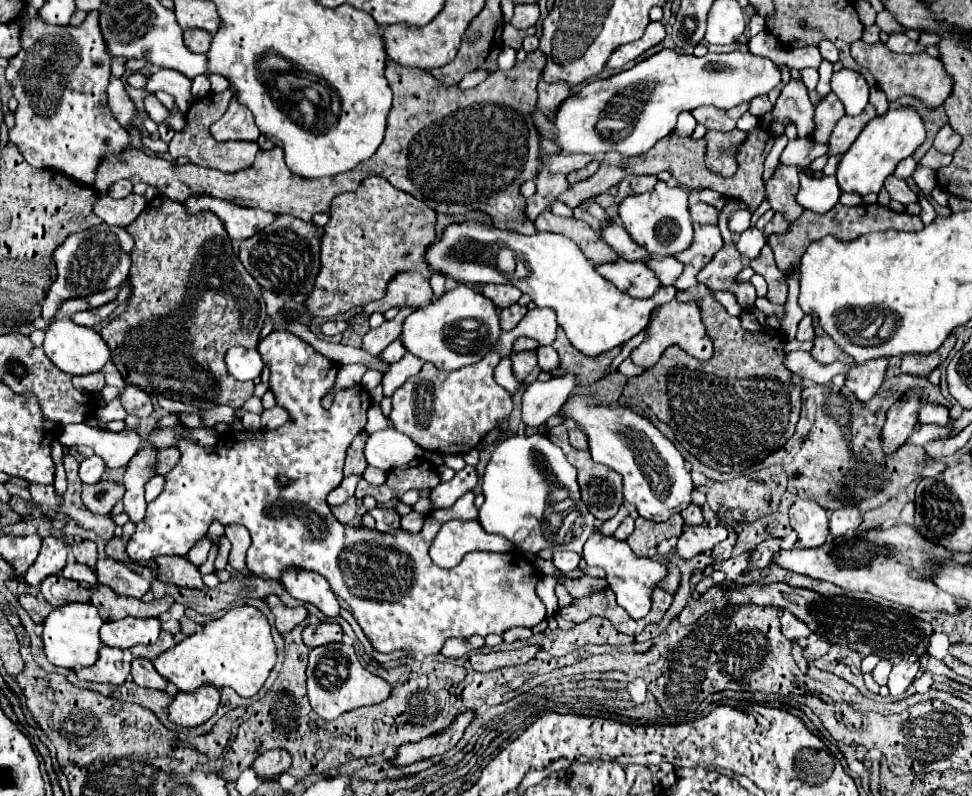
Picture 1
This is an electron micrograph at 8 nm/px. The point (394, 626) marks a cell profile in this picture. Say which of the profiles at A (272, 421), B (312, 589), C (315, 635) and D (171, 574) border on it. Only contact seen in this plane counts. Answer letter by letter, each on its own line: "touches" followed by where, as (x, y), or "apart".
A: touches (284, 423)
B: touches (320, 574)
C: apart
D: touches (171, 554)

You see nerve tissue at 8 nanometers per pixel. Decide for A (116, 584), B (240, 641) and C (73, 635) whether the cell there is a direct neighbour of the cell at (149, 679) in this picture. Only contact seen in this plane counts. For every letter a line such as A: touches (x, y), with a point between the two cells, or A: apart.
A: apart
B: touches (163, 676)
C: apart

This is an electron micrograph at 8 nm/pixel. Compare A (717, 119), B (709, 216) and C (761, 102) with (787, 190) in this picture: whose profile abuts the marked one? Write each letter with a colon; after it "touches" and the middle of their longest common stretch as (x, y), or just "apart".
A: apart
B: apart
C: apart

